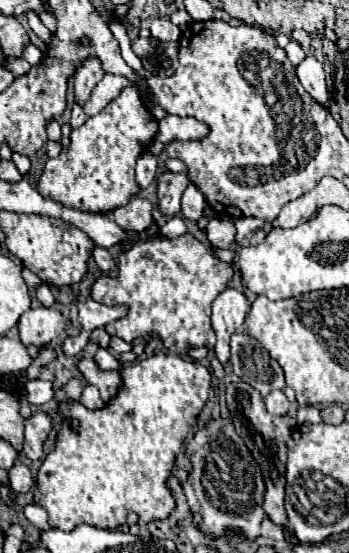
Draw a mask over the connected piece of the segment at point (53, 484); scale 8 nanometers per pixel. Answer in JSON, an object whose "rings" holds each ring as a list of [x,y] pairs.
{"rings":[[[159,352],[123,368],[121,388],[101,410],[89,410],[79,402],[61,400],[57,414],[63,416],[63,428],[57,432],[55,450],[41,462],[33,488],[33,502],[47,510],[49,526],[65,532],[71,532],[77,524],[115,530],[125,524],[129,512],[135,512],[145,524],[169,518],[175,510],[175,496],[167,486],[167,478],[171,476],[175,456],[209,398],[209,390],[211,372],[207,366],[197,360]]]}

